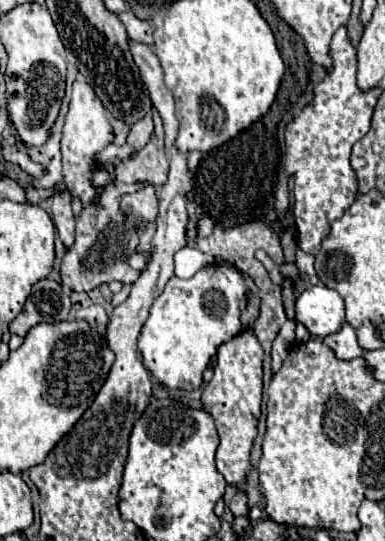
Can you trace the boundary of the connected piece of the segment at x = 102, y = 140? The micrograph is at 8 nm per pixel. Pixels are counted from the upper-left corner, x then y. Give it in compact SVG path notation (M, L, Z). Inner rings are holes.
M77 79L73 83L73 93L71 93L71 103L69 103L69 113L65 117L65 125L63 125L63 137L61 137L61 153L63 153L63 177L67 183L67 191L73 197L79 197L83 201L83 205L89 205L91 199L95 197L95 193L101 193L101 189L95 189L89 185L91 173L95 169L93 163L93 155L101 149L105 149L113 139L111 133L111 125L107 121L103 103L99 101L99 97L95 95L93 87L83 81Z

